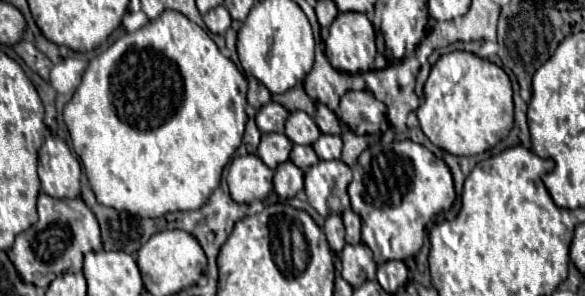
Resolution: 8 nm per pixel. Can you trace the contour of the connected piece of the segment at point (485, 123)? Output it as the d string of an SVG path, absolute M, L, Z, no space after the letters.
M451 52L441 56L439 62L431 68L431 74L425 82L425 100L417 110L421 128L425 136L439 148L457 154L473 156L485 150L491 150L499 140L507 138L514 124L513 89L509 76L489 60L483 60L471 52Z

